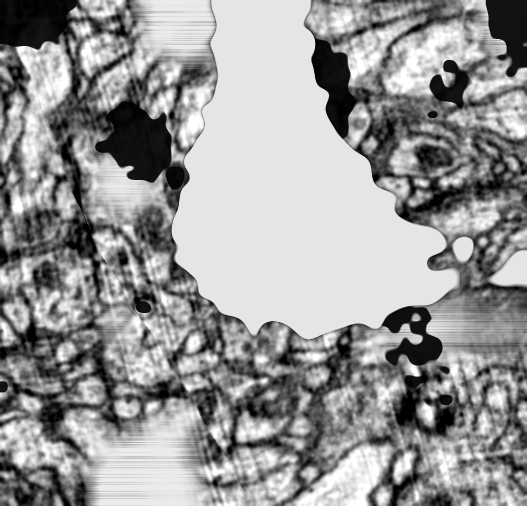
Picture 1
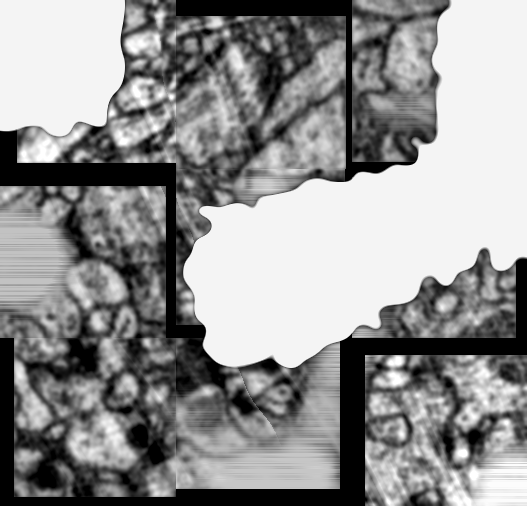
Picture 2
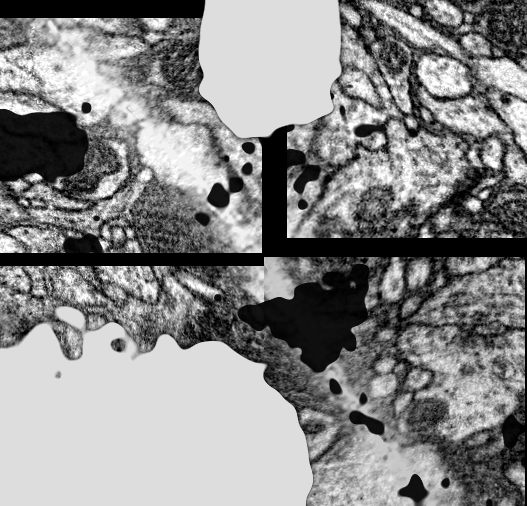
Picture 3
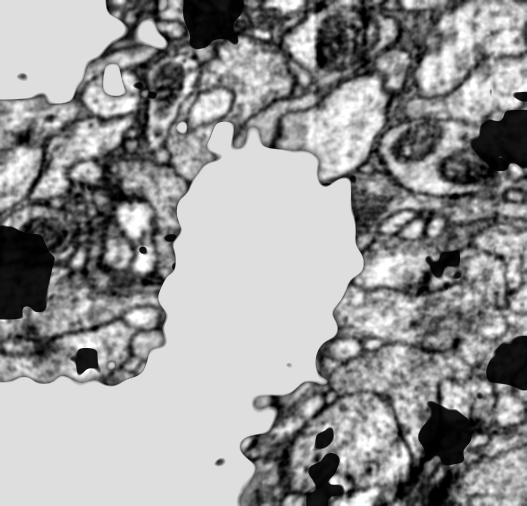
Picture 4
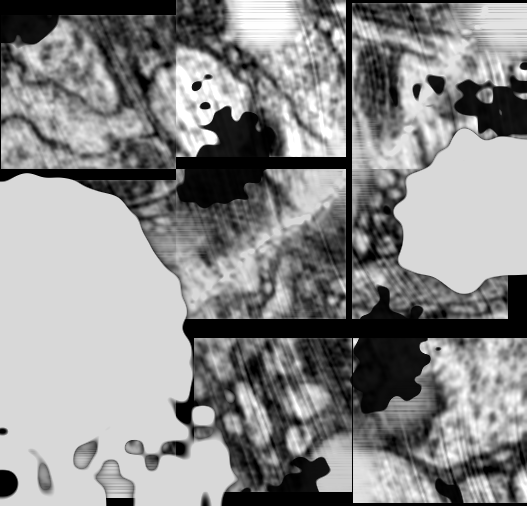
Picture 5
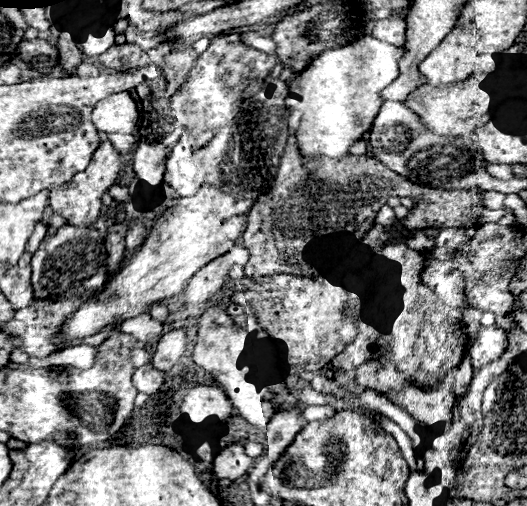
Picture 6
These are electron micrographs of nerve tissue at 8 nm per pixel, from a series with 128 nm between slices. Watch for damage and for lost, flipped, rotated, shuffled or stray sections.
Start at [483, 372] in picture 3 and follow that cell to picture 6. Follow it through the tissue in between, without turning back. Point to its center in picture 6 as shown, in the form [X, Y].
[35, 404]

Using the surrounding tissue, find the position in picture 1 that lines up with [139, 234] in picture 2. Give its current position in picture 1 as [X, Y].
[148, 204]

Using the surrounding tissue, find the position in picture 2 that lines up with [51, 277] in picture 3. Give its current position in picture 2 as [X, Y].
[481, 282]

